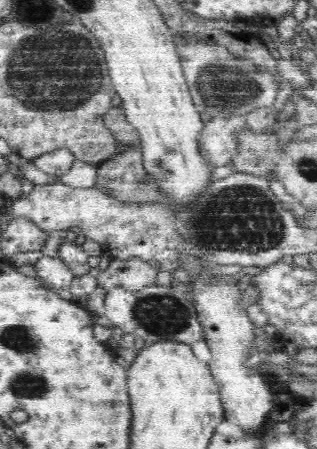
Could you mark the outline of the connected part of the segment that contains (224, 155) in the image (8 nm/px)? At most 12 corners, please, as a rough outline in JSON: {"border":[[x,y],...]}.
{"border":[[239,115],[204,124],[198,150],[210,168],[230,166],[234,133],[246,127]]}

